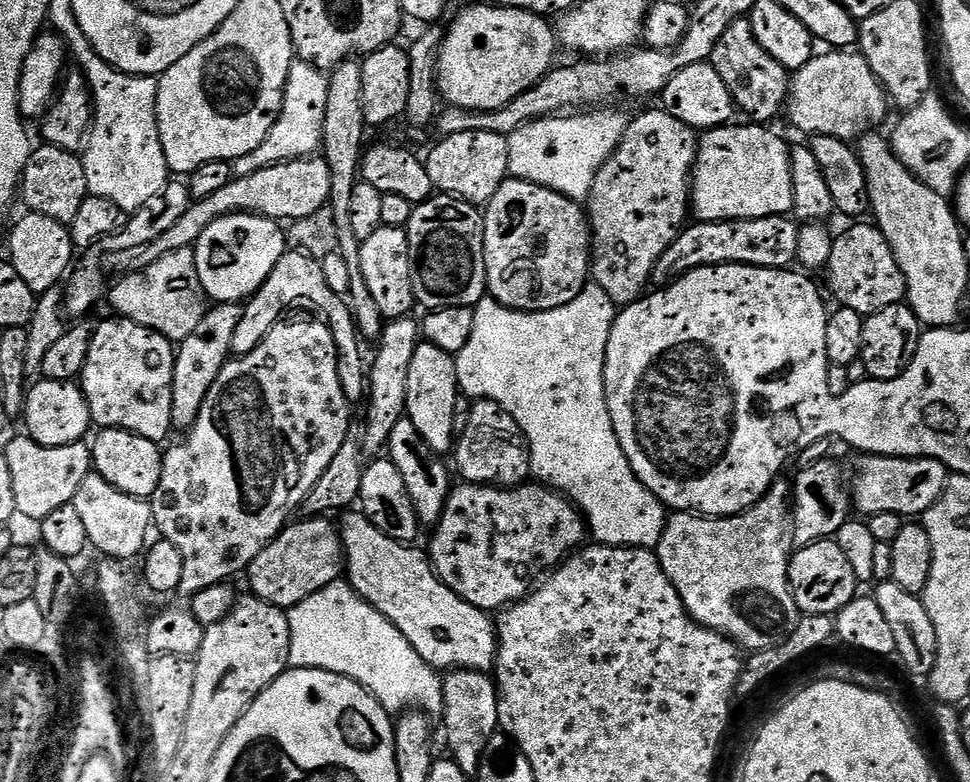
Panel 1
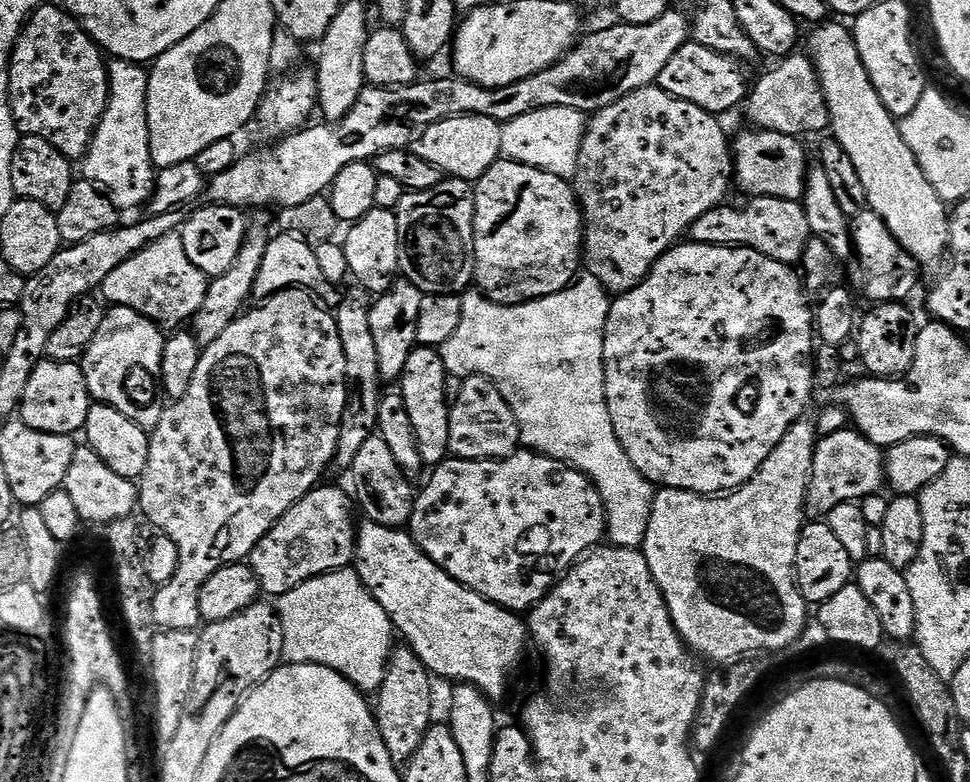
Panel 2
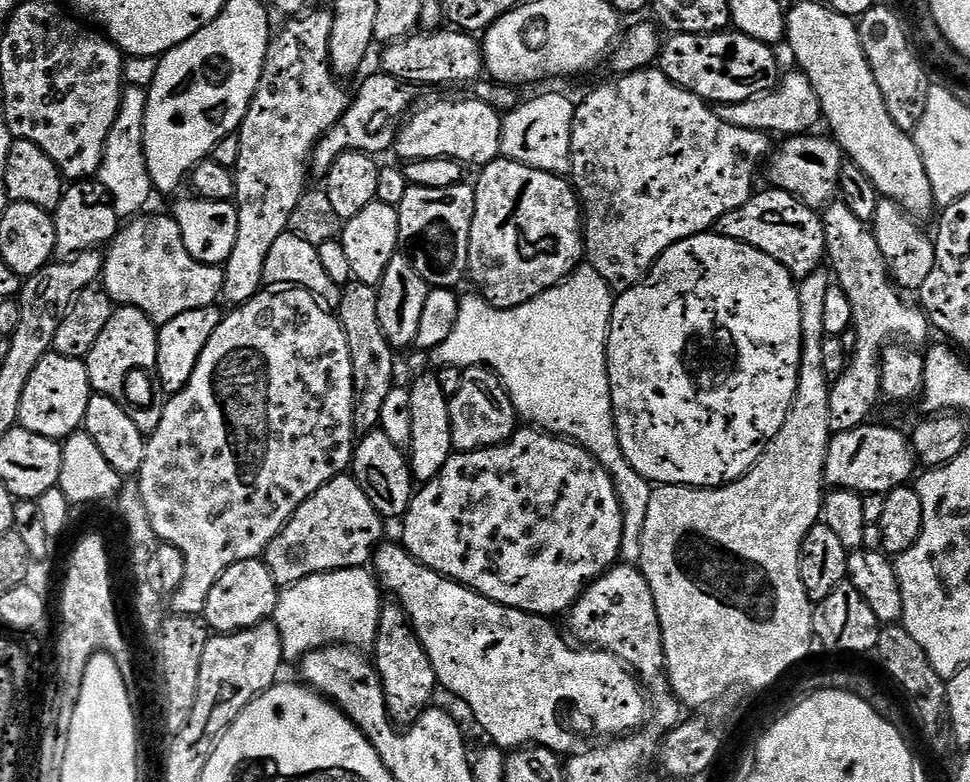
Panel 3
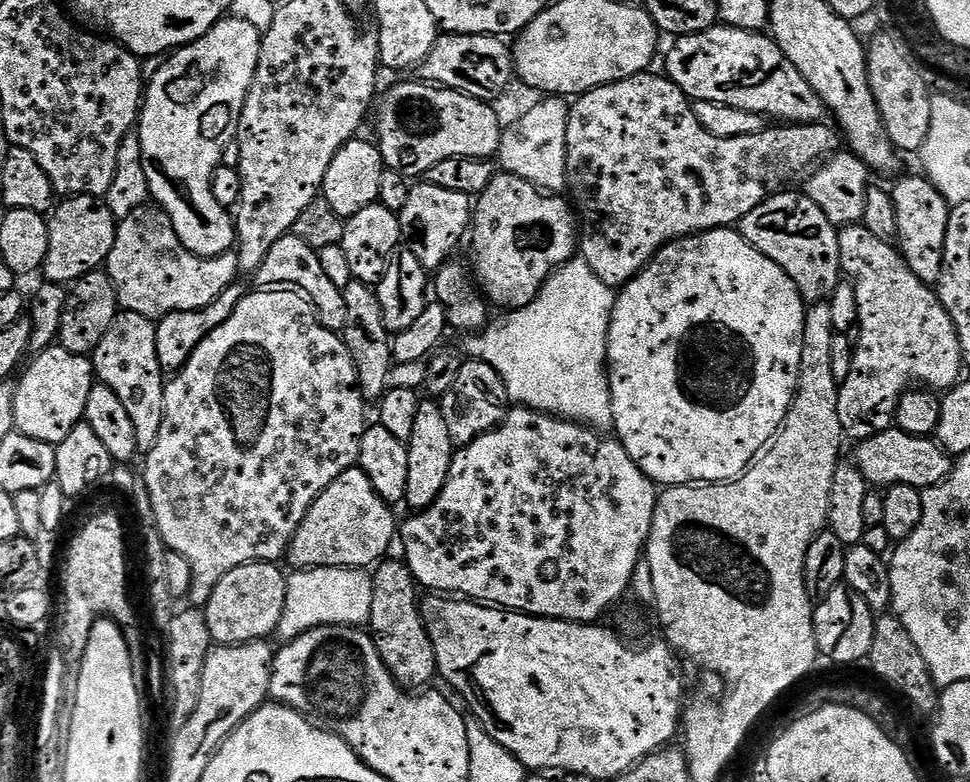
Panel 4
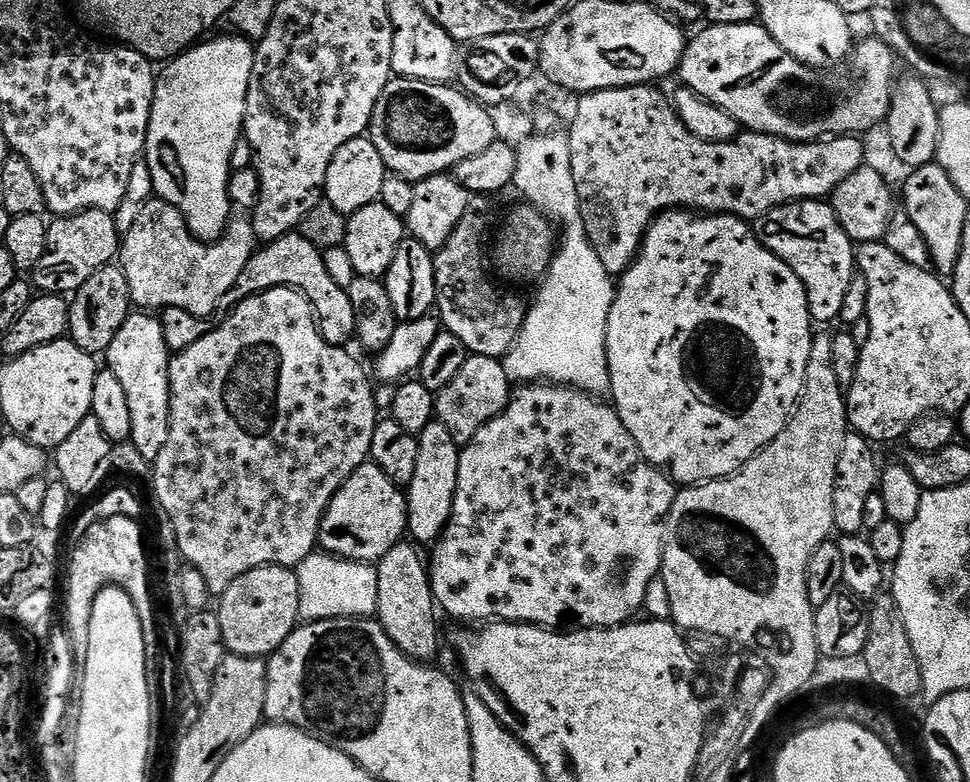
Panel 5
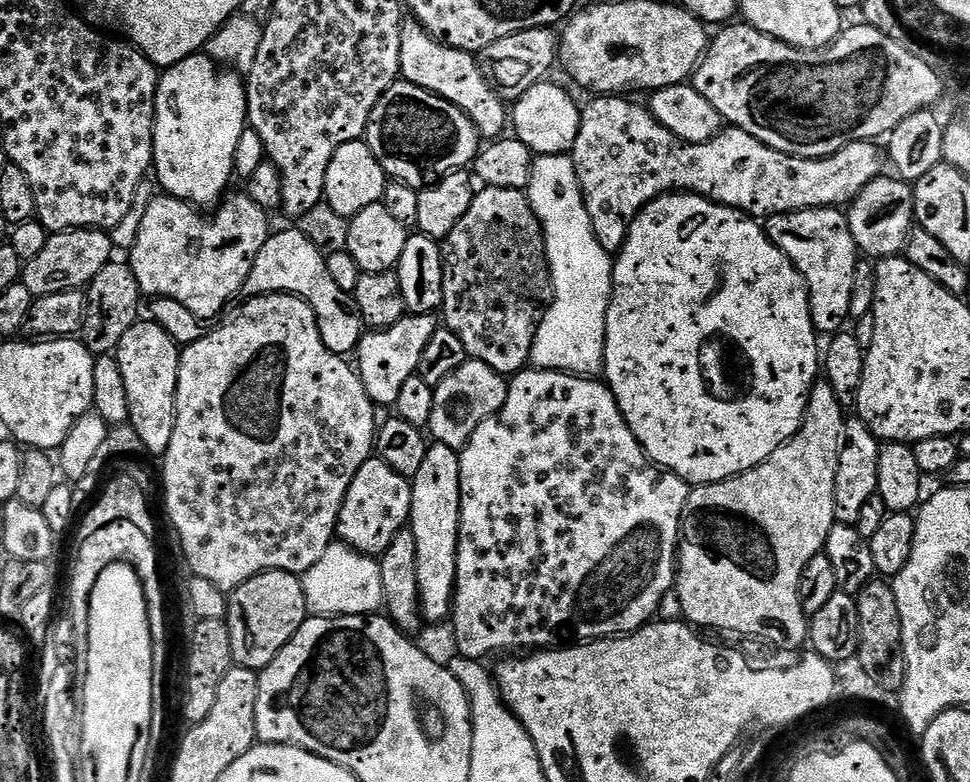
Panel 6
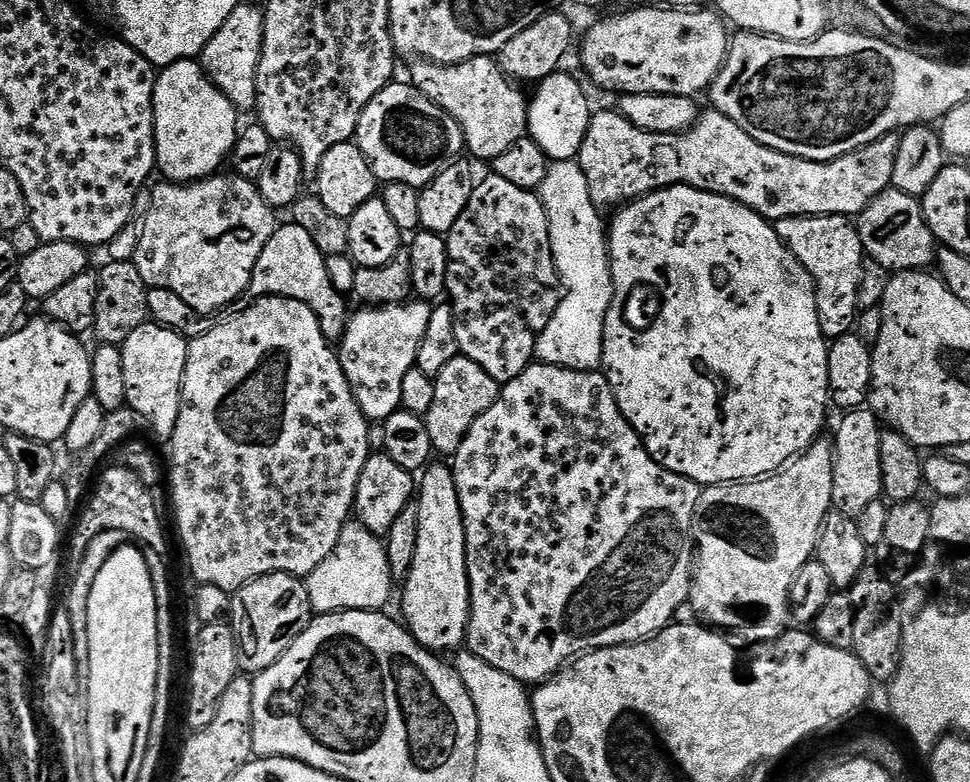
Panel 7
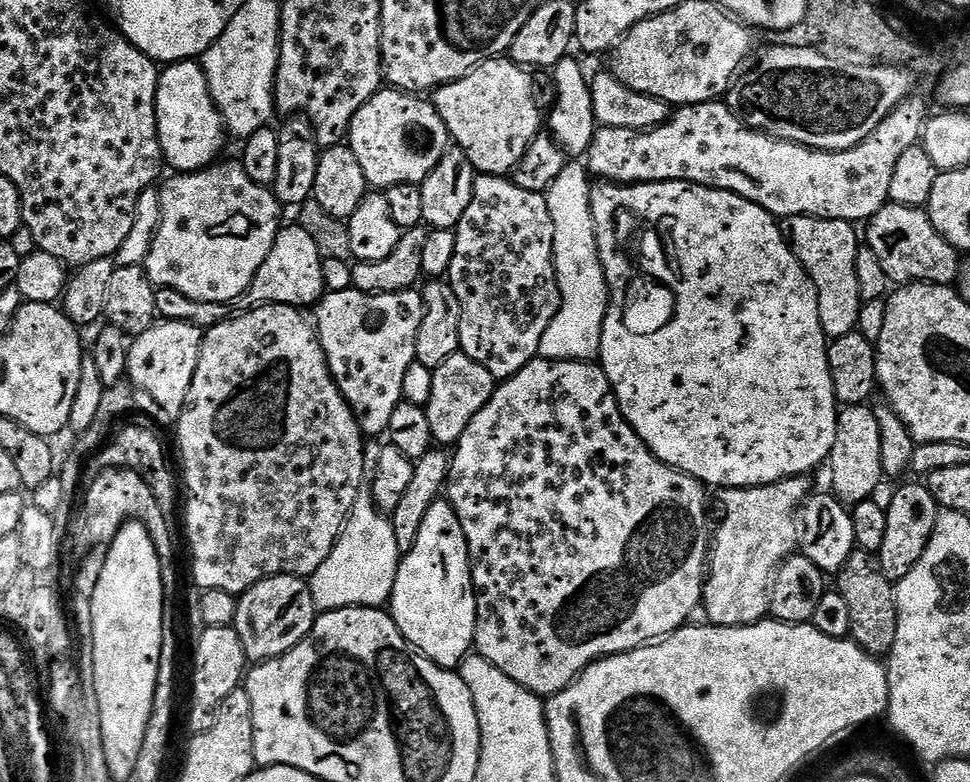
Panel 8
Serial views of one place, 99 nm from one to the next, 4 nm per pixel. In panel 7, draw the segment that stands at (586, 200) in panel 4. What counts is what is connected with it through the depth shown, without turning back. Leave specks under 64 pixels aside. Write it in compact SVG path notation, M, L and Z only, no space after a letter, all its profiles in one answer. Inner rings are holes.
M616 110L597 111L589 122L589 129L586 130L578 155L580 169L586 174L586 182L590 186L590 198L596 203L596 207L601 210L612 207L615 209L617 206L631 204L632 201L639 200L640 197L648 195L649 192L656 192L660 188L685 184L703 192L729 196L731 200L745 204L747 208L753 208L769 222L787 216L851 217L860 215L874 197L891 187L896 157L895 135L886 135L858 151L849 152L826 163L818 163L816 160L803 160L762 146L730 118L715 110L707 111L701 111L697 115L696 123L687 132L670 134L643 132Z

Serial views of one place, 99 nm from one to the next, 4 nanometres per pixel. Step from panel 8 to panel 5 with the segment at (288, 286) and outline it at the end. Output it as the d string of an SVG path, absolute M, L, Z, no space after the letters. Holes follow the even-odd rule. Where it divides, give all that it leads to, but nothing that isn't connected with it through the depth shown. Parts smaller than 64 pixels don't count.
M289 234L282 240L265 243L253 255L252 260L246 262L246 270L242 270L238 282L223 298L217 311L229 313L242 301L257 296L258 292L254 288L264 288L264 284L276 284L276 280L292 280L292 288L308 297L312 311L316 314L316 326L327 344L344 346L348 339L351 341L355 337L354 306L350 306L348 289L338 286L338 282L333 282L330 274L326 274L321 249L306 242L306 238L298 234Z

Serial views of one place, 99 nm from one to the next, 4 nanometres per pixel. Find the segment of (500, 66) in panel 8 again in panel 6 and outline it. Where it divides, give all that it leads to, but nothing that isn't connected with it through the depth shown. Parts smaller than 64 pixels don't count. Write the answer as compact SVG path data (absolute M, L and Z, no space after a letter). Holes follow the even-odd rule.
M417 31L416 41L411 41L410 47L400 56L400 76L407 83L425 88L426 91L432 92L436 96L441 96L446 102L450 102L454 106L458 106L458 110L462 110L470 118L470 122L474 122L477 132L485 141L491 142L505 135L506 129L510 124L510 112L506 107L505 101L500 99L499 91L495 87L488 85L488 80L484 77L482 69L476 65L477 57L471 52L463 52L457 48L449 48L447 44L437 44L427 32Z

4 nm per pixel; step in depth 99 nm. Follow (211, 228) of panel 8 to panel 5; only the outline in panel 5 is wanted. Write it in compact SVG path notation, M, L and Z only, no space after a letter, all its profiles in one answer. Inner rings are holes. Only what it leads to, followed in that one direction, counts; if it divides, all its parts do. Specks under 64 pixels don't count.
M149 198L138 210L134 226L122 236L118 253L118 267L126 276L133 305L140 310L178 307L196 317L211 317L258 248L251 223L236 219L220 239L204 243L188 231L178 209L162 199Z

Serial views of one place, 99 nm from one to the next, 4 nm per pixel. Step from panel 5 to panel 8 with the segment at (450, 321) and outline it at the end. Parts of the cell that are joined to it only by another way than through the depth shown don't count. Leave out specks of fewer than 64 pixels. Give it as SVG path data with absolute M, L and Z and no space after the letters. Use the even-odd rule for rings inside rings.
M477 175L474 198L454 231L454 258L446 280L460 303L460 351L486 366L497 381L503 382L540 356L542 334L546 334L560 309L560 287L554 262L554 222L550 222L547 195L522 190L522 186L502 176Z

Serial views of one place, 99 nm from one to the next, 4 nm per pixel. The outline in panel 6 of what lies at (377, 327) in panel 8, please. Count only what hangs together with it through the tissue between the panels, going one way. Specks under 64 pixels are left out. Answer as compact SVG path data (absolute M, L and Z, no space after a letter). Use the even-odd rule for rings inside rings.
M431 312L417 316L406 314L394 326L379 330L365 331L360 337L360 345L354 353L354 364L360 374L360 381L366 394L377 406L395 406L398 393L402 390L402 382L416 375L422 362L422 350L426 350L426 342L434 338L438 320Z

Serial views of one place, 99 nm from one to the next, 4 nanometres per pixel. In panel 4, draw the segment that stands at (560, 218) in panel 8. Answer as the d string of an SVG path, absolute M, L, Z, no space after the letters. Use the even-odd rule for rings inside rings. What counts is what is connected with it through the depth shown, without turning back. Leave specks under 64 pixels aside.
M544 98L520 121L500 133L498 164L505 173L528 180L541 190L556 194L568 183L568 114L570 108L563 99ZM573 258L549 276L539 294L525 308L509 311L501 324L489 323L479 334L469 335L463 351L471 359L486 362L500 375L513 405L572 420L593 430L608 430L614 422L608 381L608 327L613 303L613 289L605 286L584 259Z

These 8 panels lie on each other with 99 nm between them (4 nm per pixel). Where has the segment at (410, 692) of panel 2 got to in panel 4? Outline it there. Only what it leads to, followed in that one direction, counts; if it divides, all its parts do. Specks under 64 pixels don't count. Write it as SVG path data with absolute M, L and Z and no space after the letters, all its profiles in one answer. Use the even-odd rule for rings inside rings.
M400 558L392 559L385 559L372 576L374 602L370 610L370 628L382 662L386 662L390 674L400 683L401 688L424 690L431 685L428 683L432 679L437 679L438 673L434 646L424 626L422 592L407 563Z

